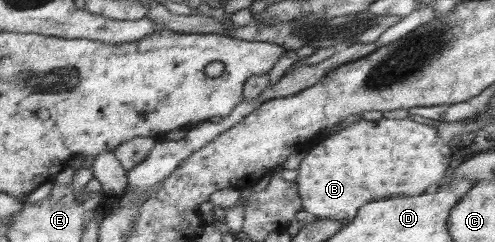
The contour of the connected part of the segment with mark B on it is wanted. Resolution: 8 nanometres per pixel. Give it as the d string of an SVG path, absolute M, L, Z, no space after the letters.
M414 118L359 119L306 150L295 180L301 208L342 225L357 214L361 204L395 198L397 194L417 196L427 186L441 183L451 160L451 150L437 135L435 126Z

